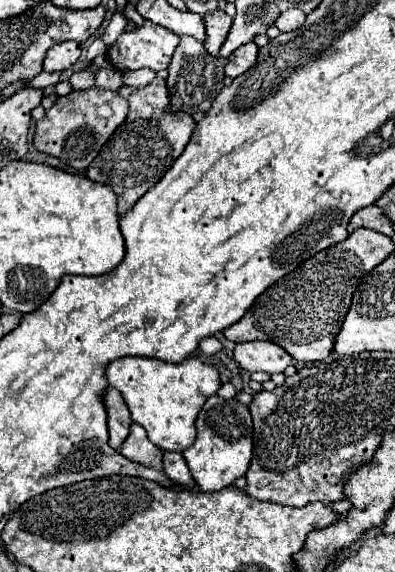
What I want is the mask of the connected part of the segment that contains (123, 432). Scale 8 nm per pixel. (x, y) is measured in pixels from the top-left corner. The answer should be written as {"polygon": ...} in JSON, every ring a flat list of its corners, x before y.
{"polygon":[[110,387,106,389,104,395,104,403,106,403,106,411,108,411,108,433,110,433,110,445,114,449,118,449,122,445,122,441,128,437,130,433,130,411,126,401,120,397,120,393]]}

